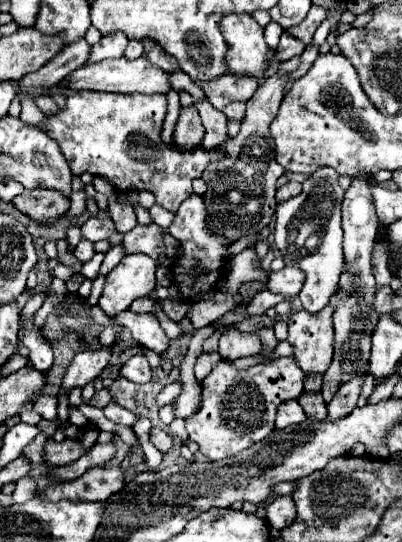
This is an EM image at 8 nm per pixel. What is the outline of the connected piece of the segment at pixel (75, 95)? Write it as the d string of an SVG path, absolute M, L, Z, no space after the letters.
M63 82L61 92L67 96L67 106L55 116L49 116L41 130L57 140L73 176L83 172L99 174L109 178L121 192L127 188L151 190L157 204L177 212L179 204L193 194L191 180L201 178L201 172L213 158L213 150L195 148L185 154L163 150L161 126L167 114L167 98L163 94L71 92Z

